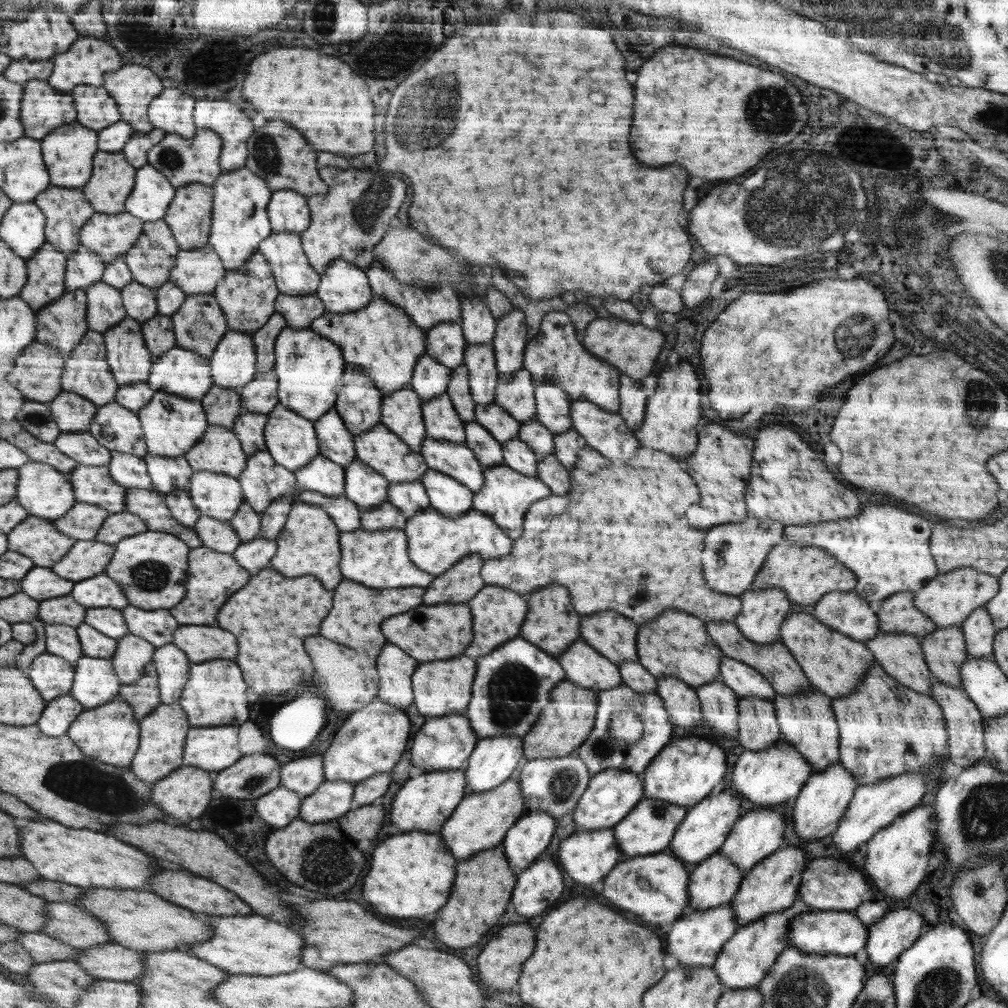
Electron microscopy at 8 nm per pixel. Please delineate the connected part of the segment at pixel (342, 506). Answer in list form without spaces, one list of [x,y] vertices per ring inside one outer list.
[[[302,490],[297,500],[322,507],[336,522],[343,532],[361,528],[361,512],[359,506],[348,500],[343,494],[328,496],[316,491]]]

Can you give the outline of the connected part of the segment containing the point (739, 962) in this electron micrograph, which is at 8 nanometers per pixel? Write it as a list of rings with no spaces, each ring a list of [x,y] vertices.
[[[797,896],[794,904],[786,910],[766,914],[766,916],[738,928],[732,938],[728,939],[712,966],[723,984],[723,990],[756,987],[768,974],[779,954],[789,945],[789,922],[795,916],[811,911],[809,906]]]

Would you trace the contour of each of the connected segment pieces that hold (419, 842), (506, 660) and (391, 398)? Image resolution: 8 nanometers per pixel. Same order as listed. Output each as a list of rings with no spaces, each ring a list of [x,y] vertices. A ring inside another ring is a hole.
[[[406,832],[386,838],[372,854],[372,868],[364,882],[364,896],[380,914],[402,920],[440,910],[456,876],[456,860],[436,833]]]
[[[520,636],[504,642],[486,658],[478,660],[474,696],[466,710],[475,734],[479,738],[524,737],[549,704],[551,691],[566,680],[566,672],[558,657],[540,650]]]
[[[406,386],[384,398],[383,421],[393,433],[399,435],[412,450],[421,452],[426,440],[427,426],[422,422],[423,410],[420,410],[420,395]]]

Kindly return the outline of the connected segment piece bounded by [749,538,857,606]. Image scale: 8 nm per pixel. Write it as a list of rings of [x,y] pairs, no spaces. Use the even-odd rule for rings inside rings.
[[[783,538],[768,553],[749,589],[778,587],[784,590],[792,604],[814,606],[826,593],[854,591],[856,583],[856,575],[823,548]]]

